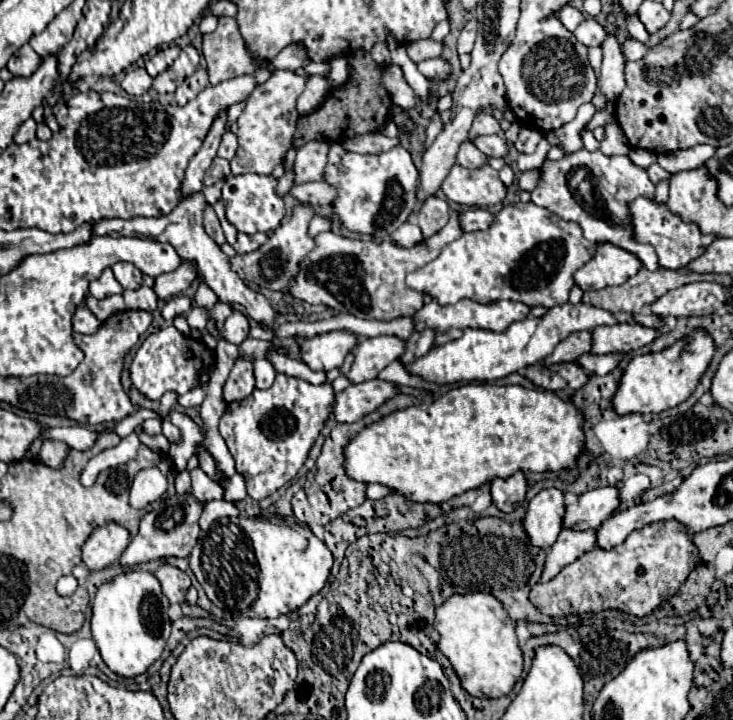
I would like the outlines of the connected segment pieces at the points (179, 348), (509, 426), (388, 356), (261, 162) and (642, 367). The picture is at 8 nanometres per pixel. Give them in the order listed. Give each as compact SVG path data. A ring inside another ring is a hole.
M170 326L170 328L164 328L160 332L150 334L144 340L140 350L136 352L136 358L132 360L130 374L132 374L134 386L144 396L148 396L150 400L160 400L160 396L166 390L186 394L190 388L194 388L196 380L198 380L198 374L206 366L210 366L212 360L214 360L212 352L202 342L196 342L192 338L184 338L174 326Z
M464 384L444 392L426 410L412 406L388 414L366 426L346 446L346 472L358 482L378 482L414 502L440 504L468 490L480 488L494 478L508 478L516 472L558 472L572 468L584 450L584 416L570 398L548 390L528 390L524 386Z
M396 336L362 338L356 350L354 364L346 374L346 378L352 384L374 380L382 368L398 360L398 354L402 354L402 346L404 346L404 340Z
M274 70L272 76L264 84L256 86L256 90L250 94L246 102L246 108L242 110L238 118L238 150L236 150L236 156L230 160L230 176L248 174L248 172L256 172L262 176L272 174L272 170L284 160L288 148L292 146L292 134L296 130L296 120L300 118L296 110L296 100L304 92L304 84L306 84L306 78L298 76L292 70Z
M694 330L690 336L678 340L674 346L658 352L658 354L644 354L630 360L628 368L622 374L618 392L614 394L614 410L618 414L648 414L648 412L662 412L682 404L698 386L704 372L710 366L714 356L714 342L712 338L702 332Z

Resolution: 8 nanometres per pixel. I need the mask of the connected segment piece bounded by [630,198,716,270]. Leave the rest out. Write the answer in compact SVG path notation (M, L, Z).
M636 198L630 204L630 218L632 218L632 224L634 224L634 238L638 242L652 244L656 248L660 266L668 268L668 270L684 268L690 260L698 258L702 254L702 250L706 250L706 244L710 244L716 238L712 234L708 234L708 236L702 234L698 230L698 226L694 226L694 224L682 222L676 214L672 214L668 210L666 204L658 206L654 200L648 200L648 198Z

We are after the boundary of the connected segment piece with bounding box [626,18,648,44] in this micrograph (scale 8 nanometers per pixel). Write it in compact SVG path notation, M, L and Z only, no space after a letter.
M634 18L634 22L630 22L630 26L626 26L626 28L628 28L628 34L630 34L634 40L638 40L638 42L642 42L642 44L648 42L648 32L646 32L646 28L642 26L642 22L640 22L638 18Z

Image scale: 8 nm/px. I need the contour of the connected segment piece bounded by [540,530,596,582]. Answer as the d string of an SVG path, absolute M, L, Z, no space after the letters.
M562 530L550 552L546 552L546 564L540 576L540 582L552 580L564 566L572 564L584 552L596 546L596 532L578 532L578 530Z

